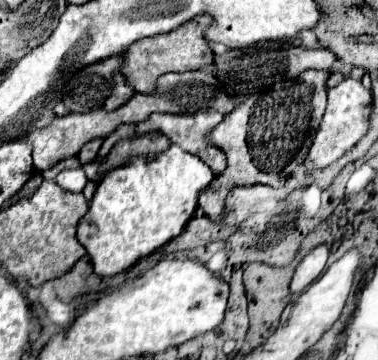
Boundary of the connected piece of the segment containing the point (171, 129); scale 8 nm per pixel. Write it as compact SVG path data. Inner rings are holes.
M156 112L156 114L152 114L148 120L144 120L144 122L138 122L138 124L124 124L124 126L118 126L106 140L104 140L104 144L102 144L102 154L98 156L98 158L104 158L108 152L110 152L110 148L118 142L118 140L122 140L122 138L130 138L130 136L134 136L134 134L146 134L146 132L162 132L172 144L178 144L178 146L182 146L186 152L190 152L190 154L196 154L198 158L202 158L202 162L206 162L210 168L212 168L212 172L218 176L218 174L222 174L224 170L226 170L226 154L218 148L218 146L214 146L212 142L210 142L210 132L222 122L222 118L224 116L218 116L218 112L204 112L204 114L196 114L196 116L178 116L178 114L162 114L162 112Z

